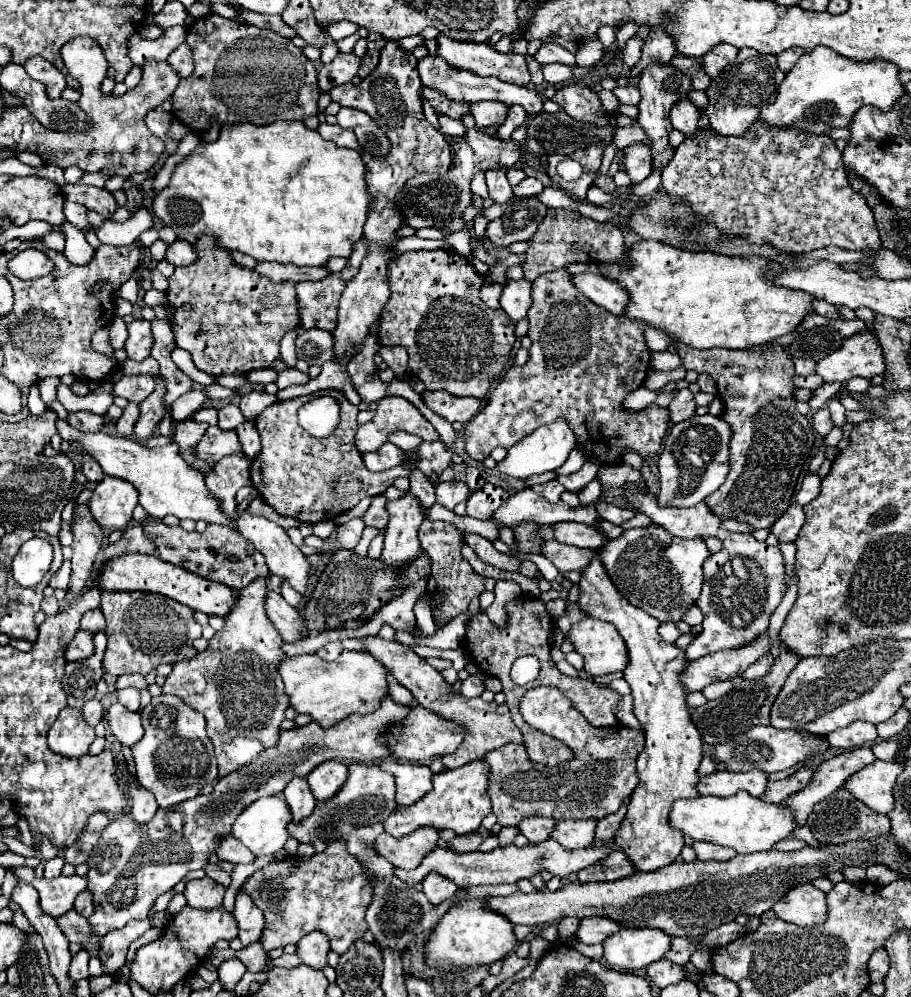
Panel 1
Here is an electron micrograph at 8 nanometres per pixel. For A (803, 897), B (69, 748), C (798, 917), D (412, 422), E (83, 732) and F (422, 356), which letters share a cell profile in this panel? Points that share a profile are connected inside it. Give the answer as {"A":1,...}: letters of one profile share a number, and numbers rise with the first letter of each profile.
{"A":1,"B":2,"C":1,"D":3,"E":2,"F":4}

